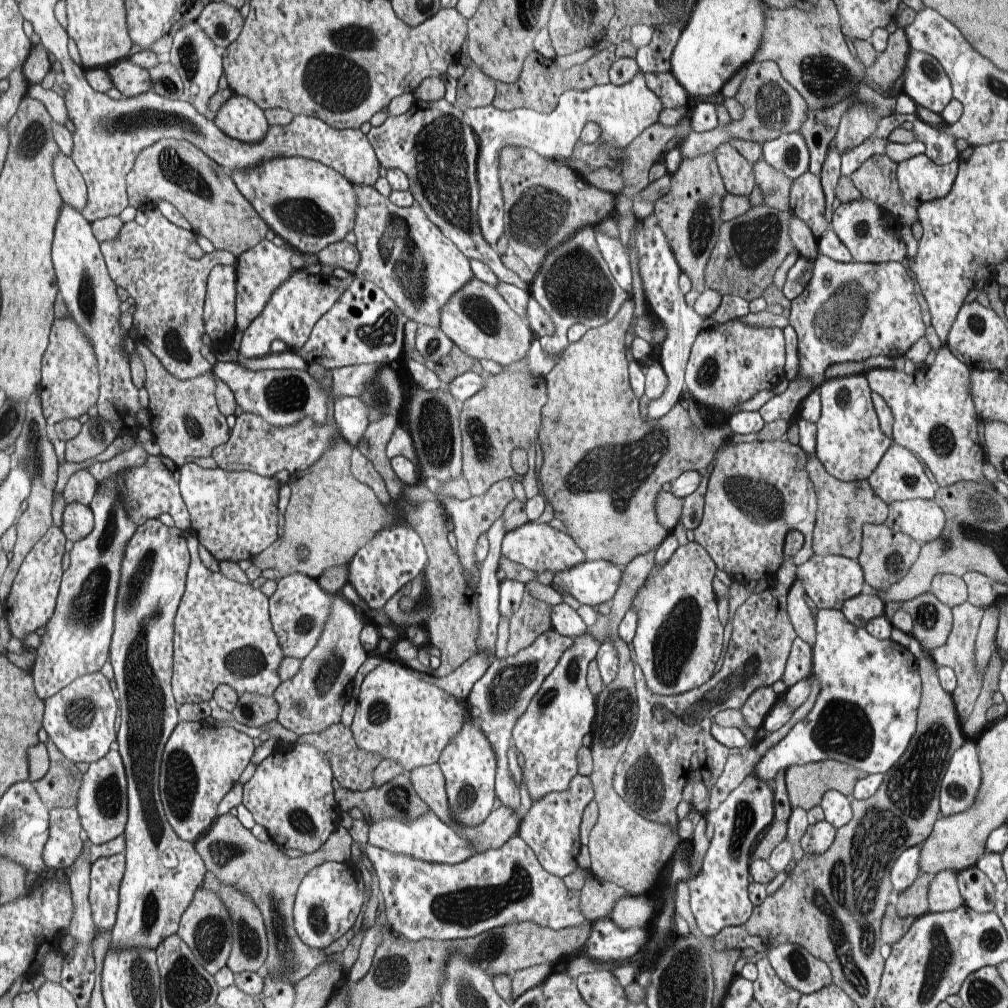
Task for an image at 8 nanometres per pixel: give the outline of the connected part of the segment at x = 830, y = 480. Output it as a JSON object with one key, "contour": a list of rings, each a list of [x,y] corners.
{"contour":[[[815,455],[807,456],[806,473],[817,497],[817,516],[813,531],[813,553],[816,555],[841,555],[857,561],[861,554],[863,527],[867,523],[885,525],[888,515],[886,505],[870,487],[869,481],[840,481],[827,474]]]}

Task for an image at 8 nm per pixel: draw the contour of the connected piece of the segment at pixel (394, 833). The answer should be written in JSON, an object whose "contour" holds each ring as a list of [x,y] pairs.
{"contour":[[[430,810],[416,819],[383,817],[369,823],[369,826],[368,843],[370,845],[397,854],[409,855],[428,863],[456,865],[469,860],[476,853],[476,848],[468,839],[461,838]]]}

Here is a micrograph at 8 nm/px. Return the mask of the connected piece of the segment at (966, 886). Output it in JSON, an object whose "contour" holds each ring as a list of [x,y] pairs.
{"contour":[[[976,865],[958,873],[957,884],[964,906],[978,913],[995,911],[995,891],[992,882]]]}

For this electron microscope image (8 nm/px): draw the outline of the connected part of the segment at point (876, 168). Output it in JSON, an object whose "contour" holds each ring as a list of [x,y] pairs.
{"contour":[[[880,152],[866,159],[850,180],[862,198],[892,214],[903,227],[912,227],[919,222],[917,209],[903,202],[898,192],[896,170],[897,163]]]}

